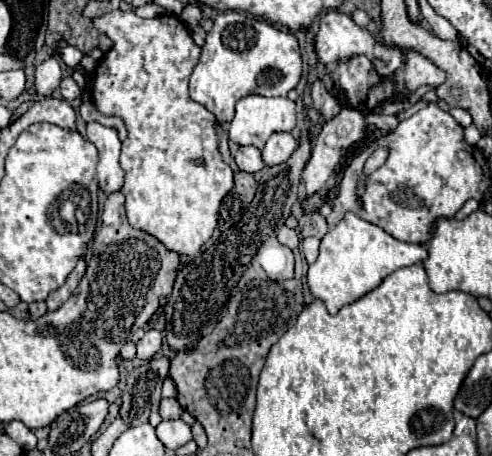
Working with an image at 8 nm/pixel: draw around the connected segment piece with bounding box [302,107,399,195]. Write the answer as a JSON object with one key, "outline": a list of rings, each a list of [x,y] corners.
{"outline":[[[344,107],[332,121],[328,121],[328,123],[322,127],[322,131],[320,131],[318,137],[316,137],[316,143],[314,143],[314,147],[312,147],[312,157],[310,157],[308,165],[304,167],[304,171],[302,171],[302,183],[304,183],[304,187],[306,187],[306,193],[308,193],[308,195],[314,195],[314,193],[318,193],[318,191],[326,185],[326,179],[328,179],[328,177],[334,173],[334,169],[340,165],[342,157],[352,149],[352,145],[356,145],[358,141],[364,139],[368,125],[376,125],[379,130],[388,133],[393,131],[398,123],[398,118],[393,115],[374,113],[365,115],[364,113],[360,113],[360,111],[356,111],[356,109]]]}

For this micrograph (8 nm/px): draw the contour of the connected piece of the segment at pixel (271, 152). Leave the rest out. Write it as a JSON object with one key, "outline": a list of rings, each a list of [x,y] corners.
{"outline":[[[274,133],[268,139],[266,147],[262,149],[262,159],[264,159],[266,167],[280,165],[290,159],[290,155],[294,153],[296,147],[298,147],[298,143],[290,133]]]}

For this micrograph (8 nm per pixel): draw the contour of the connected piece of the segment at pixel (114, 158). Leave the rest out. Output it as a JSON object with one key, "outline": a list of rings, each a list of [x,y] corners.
{"outline":[[[88,123],[86,137],[98,149],[98,185],[106,193],[120,191],[124,183],[124,171],[118,163],[120,157],[120,139],[114,127],[104,127],[100,123]]]}

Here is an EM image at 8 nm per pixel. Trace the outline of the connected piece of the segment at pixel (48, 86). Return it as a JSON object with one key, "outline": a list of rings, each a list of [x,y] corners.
{"outline":[[[50,57],[36,67],[36,89],[40,95],[52,95],[54,89],[58,89],[60,79],[62,79],[62,69],[58,59]]]}

